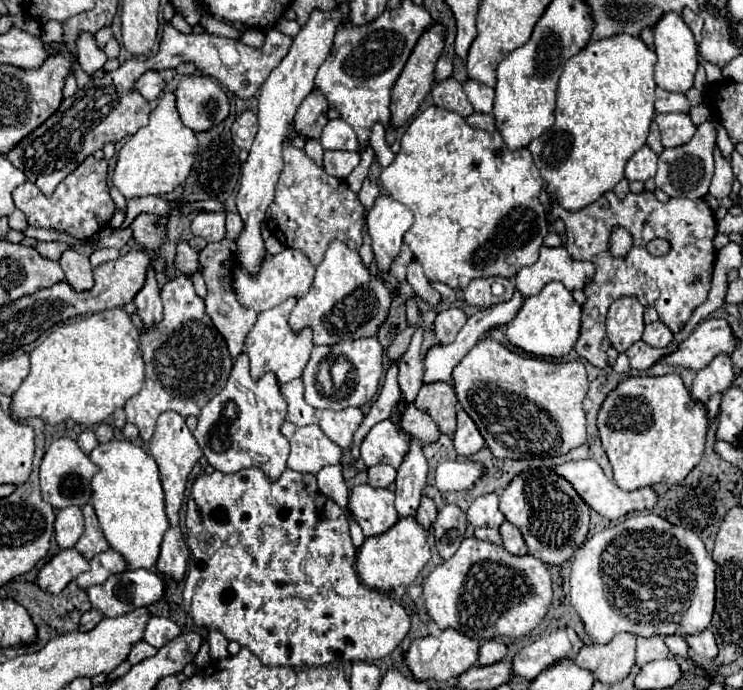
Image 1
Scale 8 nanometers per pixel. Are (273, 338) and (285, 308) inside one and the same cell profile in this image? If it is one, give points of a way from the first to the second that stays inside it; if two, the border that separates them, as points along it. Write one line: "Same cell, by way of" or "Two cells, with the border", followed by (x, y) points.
Same cell, by way of (266, 322)

